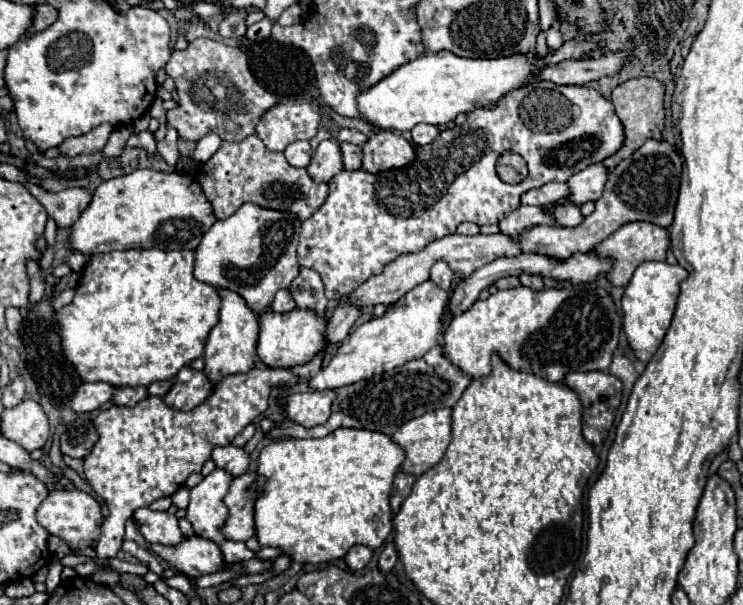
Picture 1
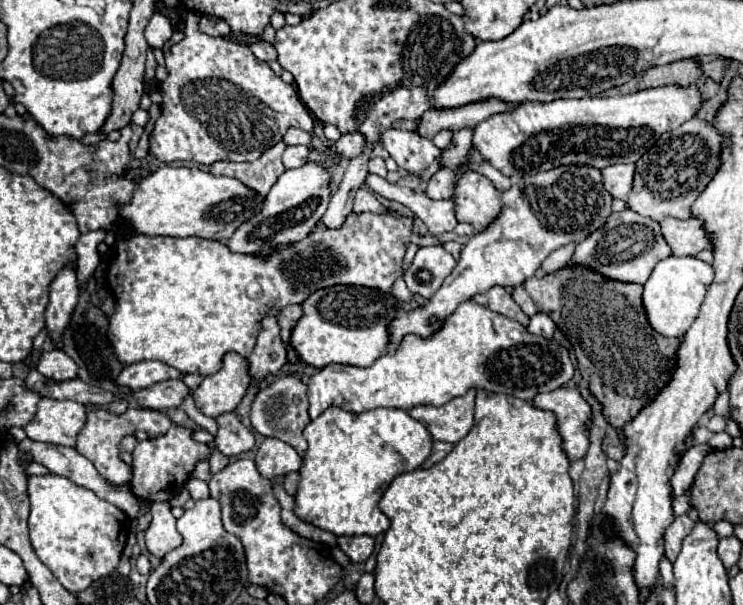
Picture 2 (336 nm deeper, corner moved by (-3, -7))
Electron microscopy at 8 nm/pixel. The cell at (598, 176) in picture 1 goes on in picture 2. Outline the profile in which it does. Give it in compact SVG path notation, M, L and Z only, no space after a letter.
M615 164L607 166L603 170L607 192L611 192L615 198L627 198L633 188L633 176L635 176L635 164Z

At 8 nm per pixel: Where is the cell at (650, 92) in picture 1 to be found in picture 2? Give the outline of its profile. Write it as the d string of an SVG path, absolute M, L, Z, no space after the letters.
M697 58L679 60L673 64L665 64L665 66L653 66L651 70L647 70L643 74L639 88L645 90L645 88L657 88L657 86L665 86L665 84L687 86L691 82L695 82L699 86L703 98L711 98L719 92L719 84L703 74Z

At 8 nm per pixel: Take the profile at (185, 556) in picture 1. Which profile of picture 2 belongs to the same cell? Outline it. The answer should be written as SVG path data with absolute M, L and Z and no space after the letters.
M153 502L151 516L151 524L145 530L145 544L153 556L163 558L163 554L179 546L183 538L175 528L175 518L169 510L169 502Z

